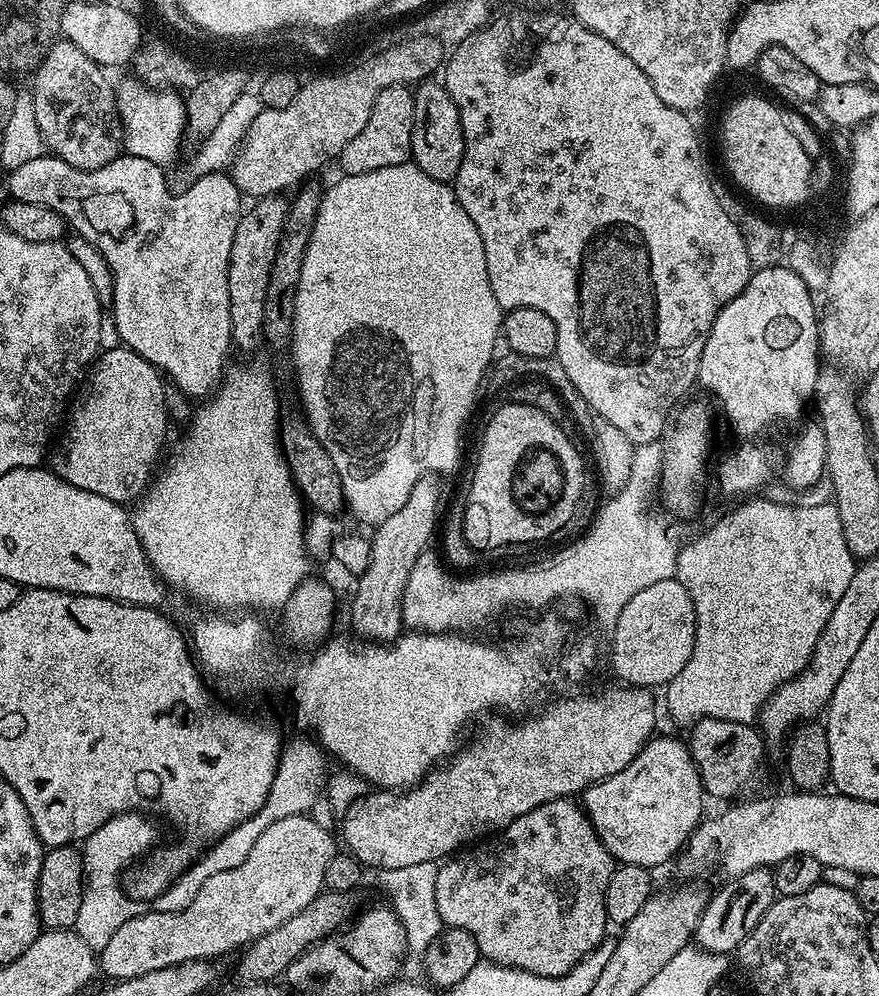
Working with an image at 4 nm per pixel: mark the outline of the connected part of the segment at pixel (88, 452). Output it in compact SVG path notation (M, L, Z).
M123 346L115 347L109 352L101 351L90 371L83 377L66 412L64 437L61 438L60 445L58 440L51 449L50 468L58 478L70 482L70 486L78 486L78 490L90 490L90 494L102 494L102 498L127 505L128 500L139 501L157 471L160 451L168 436L168 400L164 397L165 381L156 367L134 350Z

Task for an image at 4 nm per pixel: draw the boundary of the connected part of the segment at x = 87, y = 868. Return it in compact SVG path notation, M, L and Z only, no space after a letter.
M136 810L118 814L114 818L107 820L102 826L98 826L98 830L94 830L94 834L90 834L88 839L83 841L82 863L86 883L83 885L80 894L78 918L76 919L74 931L94 950L107 949L110 938L114 938L118 926L122 926L134 914L134 908L132 908L134 907L133 901L126 895L125 889L122 887L122 880L120 884L120 875L123 874L124 867L128 863L131 865L133 862L147 857L153 851L154 845L152 843L156 840L156 828L144 816L147 815L141 814Z

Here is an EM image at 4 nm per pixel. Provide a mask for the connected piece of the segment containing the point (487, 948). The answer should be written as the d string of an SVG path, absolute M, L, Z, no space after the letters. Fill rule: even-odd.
M561 798L551 800L530 810L530 814L522 814L522 818L516 818L510 826L504 828L503 832L495 838L489 839L483 846L469 847L459 854L453 855L447 862L441 863L434 882L434 902L438 906L441 925L466 930L466 934L474 934L474 942L478 942L481 957L489 965L501 964L503 968L517 968L539 976L565 976L574 964L577 964L582 958L586 958L593 950L605 943L604 931L609 931L610 928L606 914L606 886L610 886L613 867L612 856L606 850L606 846L602 846L602 842L592 823L588 821L583 807L575 799Z

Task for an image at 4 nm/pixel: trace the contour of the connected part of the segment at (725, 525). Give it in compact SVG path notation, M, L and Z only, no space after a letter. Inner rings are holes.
M763 496L741 501L740 506L726 513L718 519L702 536L684 545L677 551L674 578L686 590L694 606L696 620L696 636L694 650L690 660L684 668L665 685L666 710L669 716L678 724L691 727L693 722L704 716L722 718L724 721L742 722L752 724L758 717L760 709L777 688L796 677L808 665L812 657L814 646L830 618L834 614L834 606L846 594L846 586L850 586L850 578L854 578L858 567L857 557L850 554L846 546L846 538L842 538L842 518L838 518L835 503L803 503L804 506L791 503L776 503L772 498L764 499Z

